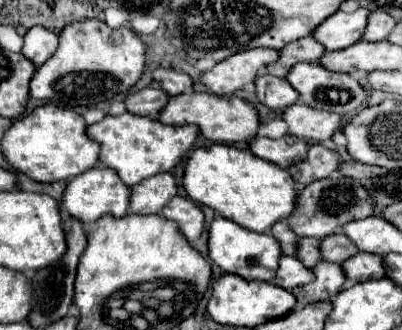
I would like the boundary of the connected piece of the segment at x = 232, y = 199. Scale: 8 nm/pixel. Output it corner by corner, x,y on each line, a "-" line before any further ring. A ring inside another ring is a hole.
222,143
200,147
190,153
184,171
184,189
196,203
208,205
234,223
256,233
268,233
272,223
288,219
288,215
296,211
298,201
296,181
288,169
260,159
248,149

